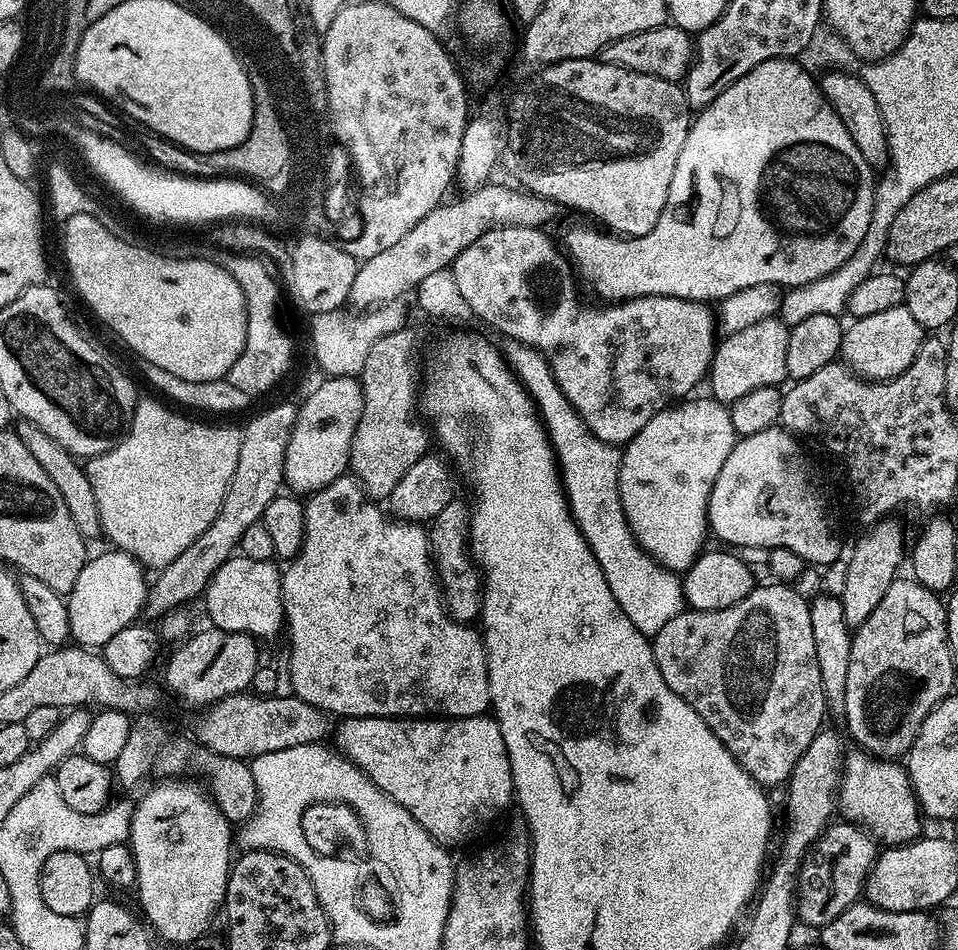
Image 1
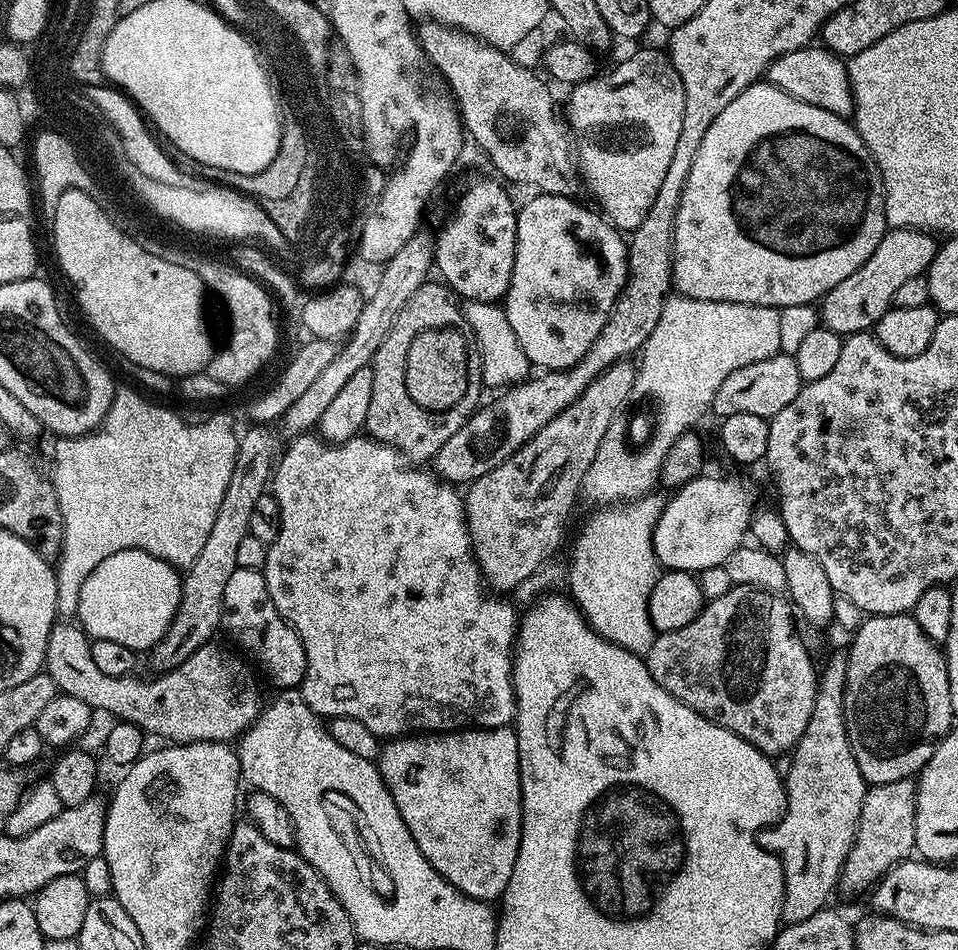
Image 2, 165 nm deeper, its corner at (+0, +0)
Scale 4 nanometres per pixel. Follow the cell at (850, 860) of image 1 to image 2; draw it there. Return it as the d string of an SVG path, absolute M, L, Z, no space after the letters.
M909 778L898 782L874 784L865 791L856 837L840 871L838 888L841 893L843 891L867 893L895 864L901 864L916 852L914 842L916 786L917 781Z

